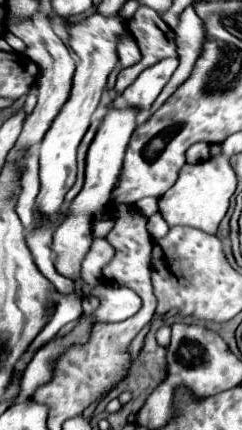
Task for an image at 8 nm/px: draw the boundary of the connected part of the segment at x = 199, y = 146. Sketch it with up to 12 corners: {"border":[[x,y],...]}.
{"border":[[197,142],[185,154],[187,164],[209,158],[209,144]]}

